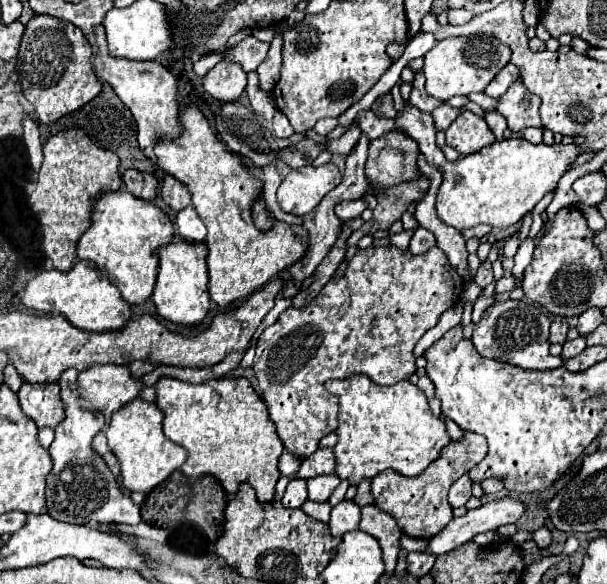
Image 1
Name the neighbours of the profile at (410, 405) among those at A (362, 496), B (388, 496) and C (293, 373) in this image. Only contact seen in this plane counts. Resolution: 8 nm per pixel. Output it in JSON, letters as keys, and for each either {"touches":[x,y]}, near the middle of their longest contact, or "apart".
{"A":{"touches":[362,480]},"B":{"touches":[415,475]},"C":{"touches":[348,378]}}

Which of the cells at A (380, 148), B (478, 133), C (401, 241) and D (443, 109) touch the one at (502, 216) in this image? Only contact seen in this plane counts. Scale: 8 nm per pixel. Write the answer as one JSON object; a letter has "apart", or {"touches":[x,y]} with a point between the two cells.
{"A":{"touches":[411,138]},"B":{"touches":[480,150]},"C":"apart","D":{"touches":[433,121]}}

